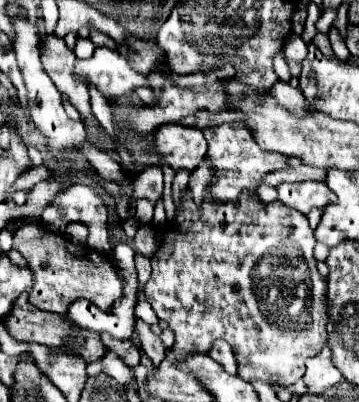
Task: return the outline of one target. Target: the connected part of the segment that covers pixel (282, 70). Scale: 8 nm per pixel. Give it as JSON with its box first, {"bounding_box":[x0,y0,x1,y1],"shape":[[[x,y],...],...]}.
{"bounding_box":[274,52,290,80],"shape":[[[278,52],[278,54],[274,56],[274,70],[276,70],[276,74],[280,76],[280,80],[290,80],[290,70],[288,70],[288,64],[286,64],[282,52]]]}

